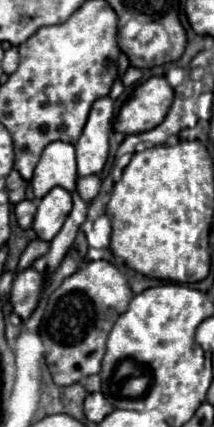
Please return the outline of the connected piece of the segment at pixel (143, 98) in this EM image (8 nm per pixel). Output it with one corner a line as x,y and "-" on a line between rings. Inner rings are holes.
151,77
141,83
115,119
115,131
123,135
143,133
157,127
173,103
173,89
165,77

